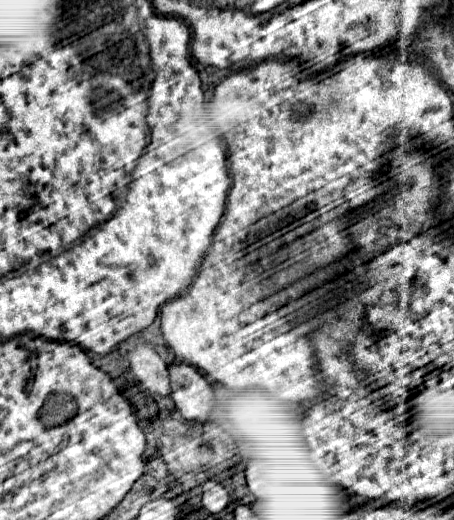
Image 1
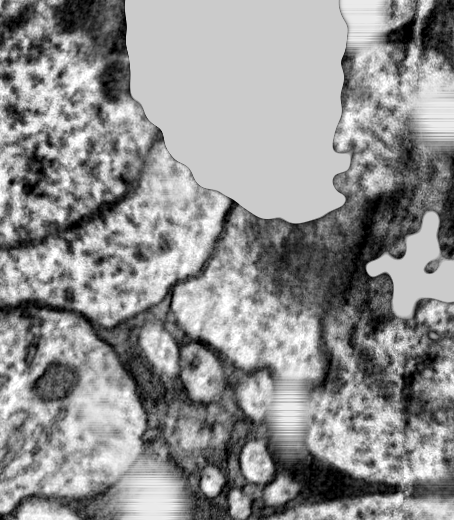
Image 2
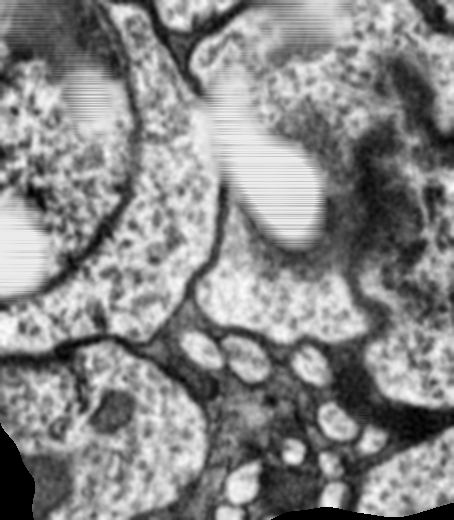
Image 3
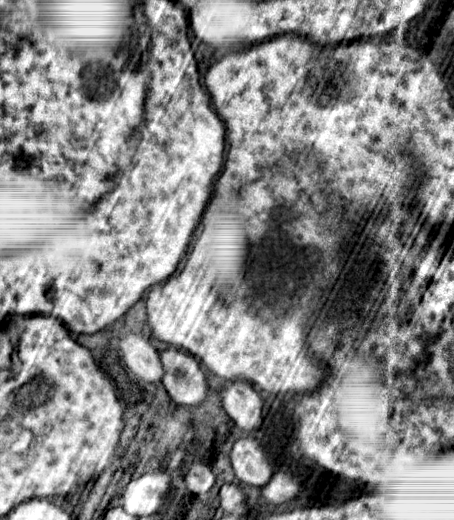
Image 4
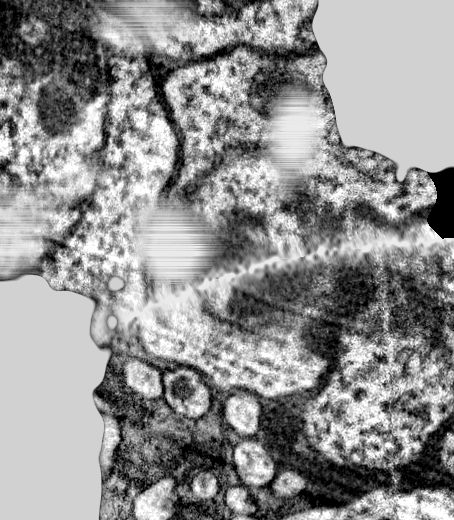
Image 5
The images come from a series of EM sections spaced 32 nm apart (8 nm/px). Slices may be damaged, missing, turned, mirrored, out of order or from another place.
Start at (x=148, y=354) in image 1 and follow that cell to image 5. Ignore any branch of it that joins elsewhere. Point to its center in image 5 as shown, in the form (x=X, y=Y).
(x=146, y=381)

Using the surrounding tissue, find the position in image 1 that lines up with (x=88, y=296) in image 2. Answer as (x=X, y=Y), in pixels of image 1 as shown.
(x=80, y=324)

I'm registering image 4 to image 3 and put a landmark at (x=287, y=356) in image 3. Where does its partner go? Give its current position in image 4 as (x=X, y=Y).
(x=220, y=385)

